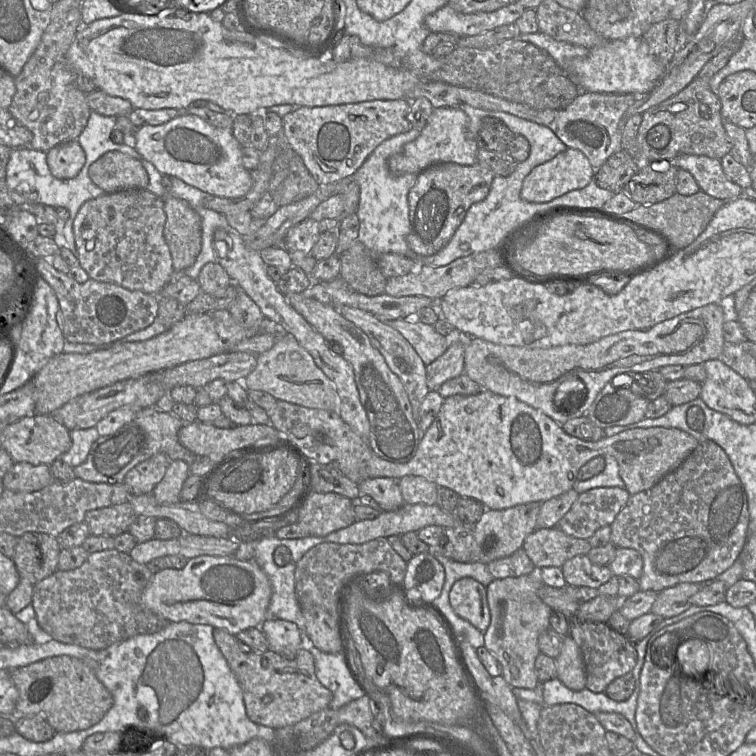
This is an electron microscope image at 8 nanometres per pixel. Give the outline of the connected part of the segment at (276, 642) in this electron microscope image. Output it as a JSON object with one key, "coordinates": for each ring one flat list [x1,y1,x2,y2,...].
{"coordinates":[[266,619,260,626,272,650,284,657,294,656,301,649,298,626,281,619]]}

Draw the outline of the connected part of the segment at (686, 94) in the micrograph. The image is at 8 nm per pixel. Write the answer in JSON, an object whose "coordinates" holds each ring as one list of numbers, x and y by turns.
{"coordinates":[[742,31,733,35,688,86,642,114,637,141,643,151,643,161,674,161,681,155,701,155,721,160,730,152,732,143,723,126,721,102,710,88,710,79,740,49,744,38]]}

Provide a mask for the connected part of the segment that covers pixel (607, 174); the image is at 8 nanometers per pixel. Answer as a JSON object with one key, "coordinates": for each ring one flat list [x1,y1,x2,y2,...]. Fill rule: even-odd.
{"coordinates":[[621,149,612,154,599,169,595,169,594,180,599,187,617,194,623,191,639,168,639,162]]}

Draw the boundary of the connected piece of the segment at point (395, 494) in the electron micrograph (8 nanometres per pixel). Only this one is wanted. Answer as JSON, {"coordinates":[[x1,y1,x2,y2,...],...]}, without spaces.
{"coordinates":[[377,477,359,483,359,497,371,496,381,506,381,511,392,511,405,504,398,483,399,479]]}

